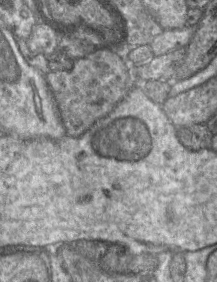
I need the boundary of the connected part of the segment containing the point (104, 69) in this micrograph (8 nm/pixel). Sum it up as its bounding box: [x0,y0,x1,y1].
[45,44,140,137]

